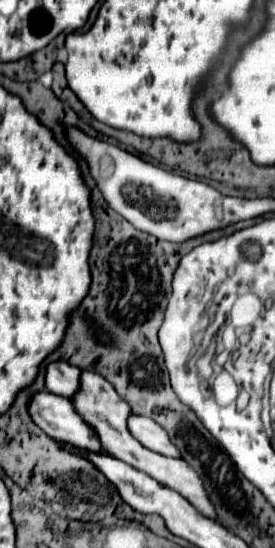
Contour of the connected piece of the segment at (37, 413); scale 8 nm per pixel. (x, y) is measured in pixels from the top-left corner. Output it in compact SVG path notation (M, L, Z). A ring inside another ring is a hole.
M41 391L35 395L33 403L37 409L31 409L31 417L49 437L83 451L109 455L103 449L97 431L83 421L69 399Z

